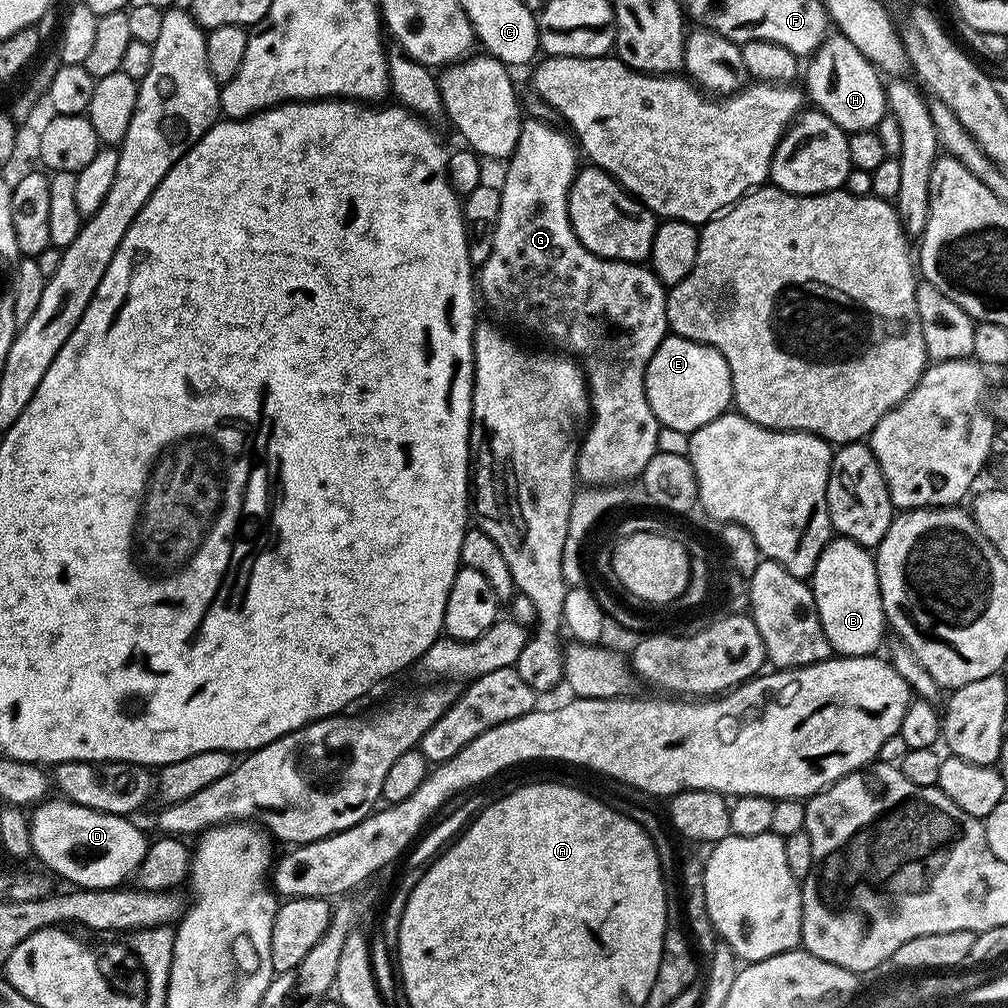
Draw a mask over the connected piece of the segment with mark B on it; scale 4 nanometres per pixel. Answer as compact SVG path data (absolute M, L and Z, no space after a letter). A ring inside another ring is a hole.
M843 538L829 540L818 558L818 566L814 566L810 587L814 594L814 602L818 606L818 618L822 622L822 630L830 642L833 653L841 656L871 656L881 651L879 648L884 640L884 632L886 633L886 621L880 597L876 562L869 549L855 544L852 540Z

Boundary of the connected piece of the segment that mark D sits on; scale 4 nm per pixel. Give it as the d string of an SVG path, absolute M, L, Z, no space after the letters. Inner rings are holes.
M49 798L31 809L30 842L35 859L40 859L53 872L53 877L61 876L77 889L119 889L135 877L148 853L149 837L144 837L134 821L127 816L90 810L63 798Z

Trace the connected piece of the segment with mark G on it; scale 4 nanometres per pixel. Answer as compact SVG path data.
M525 119L521 123L518 146L514 150L514 154L508 157L506 161L508 169L504 172L504 184L499 185L498 230L494 230L494 250L490 250L490 258L486 258L486 262L479 265L478 268L478 292L483 303L485 300L488 303L489 310L497 316L497 318L495 317L497 321L505 320L505 322L500 321L505 325L517 324L518 327L525 328L526 331L533 332L534 335L541 336L544 340L549 340L553 344L553 346L551 345L553 349L575 358L582 365L584 379L588 381L590 423L586 428L588 433L586 431L583 433L580 450L576 453L576 475L583 483L584 480L588 483L585 485L608 486L613 482L618 482L614 480L632 480L635 476L636 479L643 477L646 462L650 462L650 458L658 450L662 425L656 421L654 410L650 410L650 402L646 398L646 390L644 389L644 379L646 378L646 366L650 362L650 358L654 358L654 350L658 350L658 346L670 332L668 319L666 318L668 293L651 267L645 266L643 263L625 264L618 260L603 260L601 256L596 256L590 250L586 250L586 246L582 246L582 242L578 242L578 238L570 226L570 214L568 213L570 186L578 171L578 163L576 164L578 144L563 127L560 128L555 128L554 125L547 124L544 120Z

